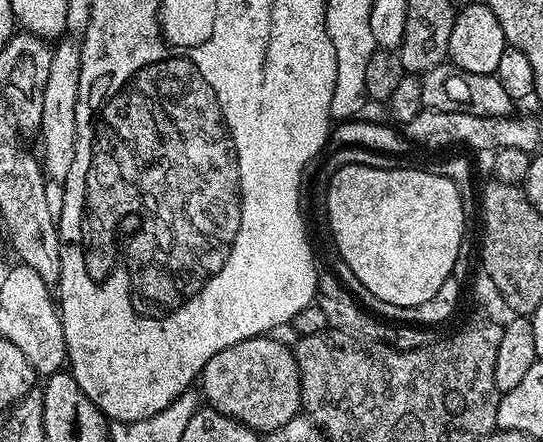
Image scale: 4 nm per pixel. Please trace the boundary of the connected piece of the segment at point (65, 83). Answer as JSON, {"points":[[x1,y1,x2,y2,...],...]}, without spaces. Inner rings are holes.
{"points":[[61,39,52,46,51,71,47,74,47,87,43,90,43,119,40,160,46,178,54,182,64,182,67,171,71,171,71,159,75,159,75,107,79,103,79,71,81,70,80,40]]}

